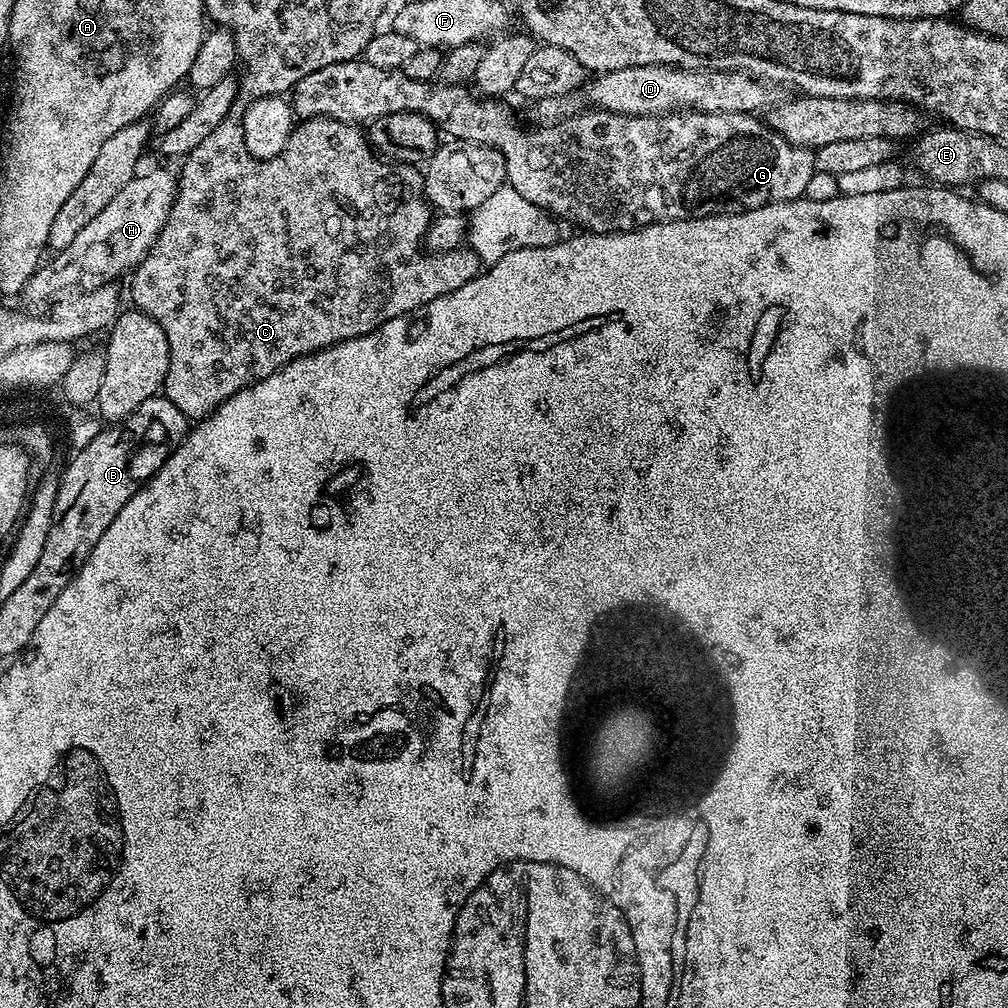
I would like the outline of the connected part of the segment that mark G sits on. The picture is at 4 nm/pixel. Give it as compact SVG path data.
M357 58L354 60L343 60L337 64L331 64L330 66L322 66L320 70L314 70L314 74L306 74L306 78L302 78L290 92L290 103L293 113L300 118L309 117L328 117L330 119L341 120L342 123L350 123L354 125L363 125L365 122L371 122L377 120L379 116L385 116L386 114L398 114L399 112L421 112L422 115L428 120L431 120L433 125L441 133L449 132L447 135L454 140L475 140L477 142L483 142L491 144L493 148L497 148L498 151L504 156L506 162L506 184L507 187L518 190L518 194L522 194L522 198L527 198L529 202L534 202L534 206L538 206L542 210L552 213L553 216L559 218L561 221L569 220L572 224L581 224L581 229L589 232L632 232L635 228L642 228L646 224L665 224L671 220L701 220L707 216L733 216L734 214L742 214L746 210L758 210L758 206L766 206L767 204L777 204L778 202L786 202L787 200L799 200L804 196L807 184L810 182L810 178L816 173L816 167L814 166L814 152L811 148L800 148L796 144L792 144L786 138L782 138L782 134L778 134L773 128L768 127L767 123L759 115L753 113L718 113L718 112L702 112L693 110L675 110L671 112L665 112L663 115L648 115L648 116L628 116L626 113L608 112L606 109L589 107L589 112L577 111L575 114L569 114L561 120L555 122L545 123L542 128L537 132L523 132L522 129L516 125L516 116L510 109L504 105L505 101L500 98L481 98L471 87L461 84L449 84L447 82L433 82L432 80L415 80L405 73L403 70L393 70L391 68L379 68L378 66L370 66L363 58Z

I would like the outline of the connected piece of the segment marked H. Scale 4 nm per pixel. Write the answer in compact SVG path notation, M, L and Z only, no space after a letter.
M156 168L153 172L141 171L133 180L126 182L122 186L122 191L115 196L98 218L93 218L83 230L78 233L78 238L70 242L70 246L63 248L61 252L55 253L52 261L41 263L36 269L36 273L24 286L22 293L23 299L28 299L32 304L40 304L43 300L48 300L51 296L56 296L59 292L64 292L67 288L72 288L79 282L83 276L93 276L96 282L112 282L117 278L115 276L127 277L146 258L146 254L154 246L166 218L176 201L176 186L178 176L175 171L168 168Z

